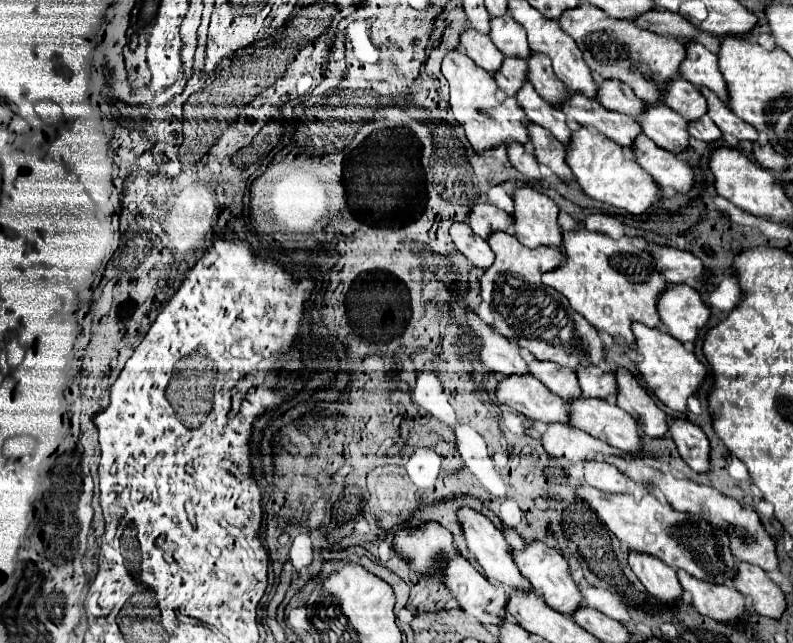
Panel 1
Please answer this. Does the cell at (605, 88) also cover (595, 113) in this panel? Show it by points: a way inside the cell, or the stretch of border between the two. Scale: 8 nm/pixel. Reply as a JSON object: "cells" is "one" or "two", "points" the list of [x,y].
{"cells":"two","points":[[599,100],[601,100],[602,105],[605,108],[607,108],[607,110],[610,110],[612,113],[626,114],[628,117],[633,117],[637,119]]}

